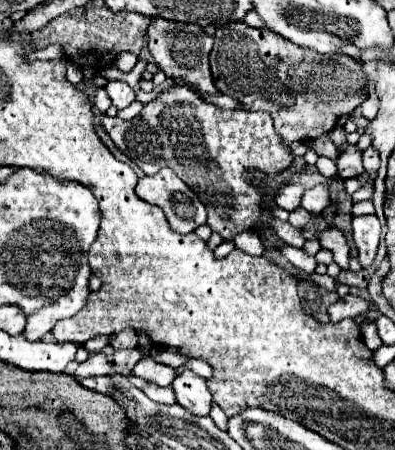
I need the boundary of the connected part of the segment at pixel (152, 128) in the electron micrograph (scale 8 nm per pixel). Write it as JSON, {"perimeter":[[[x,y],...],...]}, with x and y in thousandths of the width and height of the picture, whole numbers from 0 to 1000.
{"perimeter":[[[458,189],[413,198],[397,220],[362,233],[362,247],[332,269],[266,256],[261,282],[286,309],[286,318],[327,353],[337,353],[337,362],[347,362],[367,389],[392,389],[413,371],[438,376],[448,393],[463,398],[524,460],[524,500],[534,504],[534,513],[554,518],[565,536],[585,536],[600,518],[635,509],[656,491],[656,482],[666,478],[676,402],[696,398],[701,384],[732,376],[742,362],[742,340],[732,322],[722,322],[716,309],[696,296],[691,264],[681,251],[565,247],[509,220],[504,207]]]}

